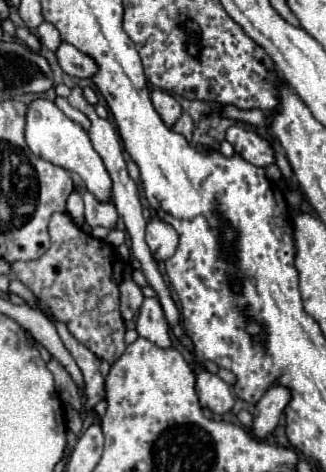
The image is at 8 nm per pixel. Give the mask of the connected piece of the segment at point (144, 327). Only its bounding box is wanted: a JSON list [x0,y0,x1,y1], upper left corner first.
[136,299,172,349]

